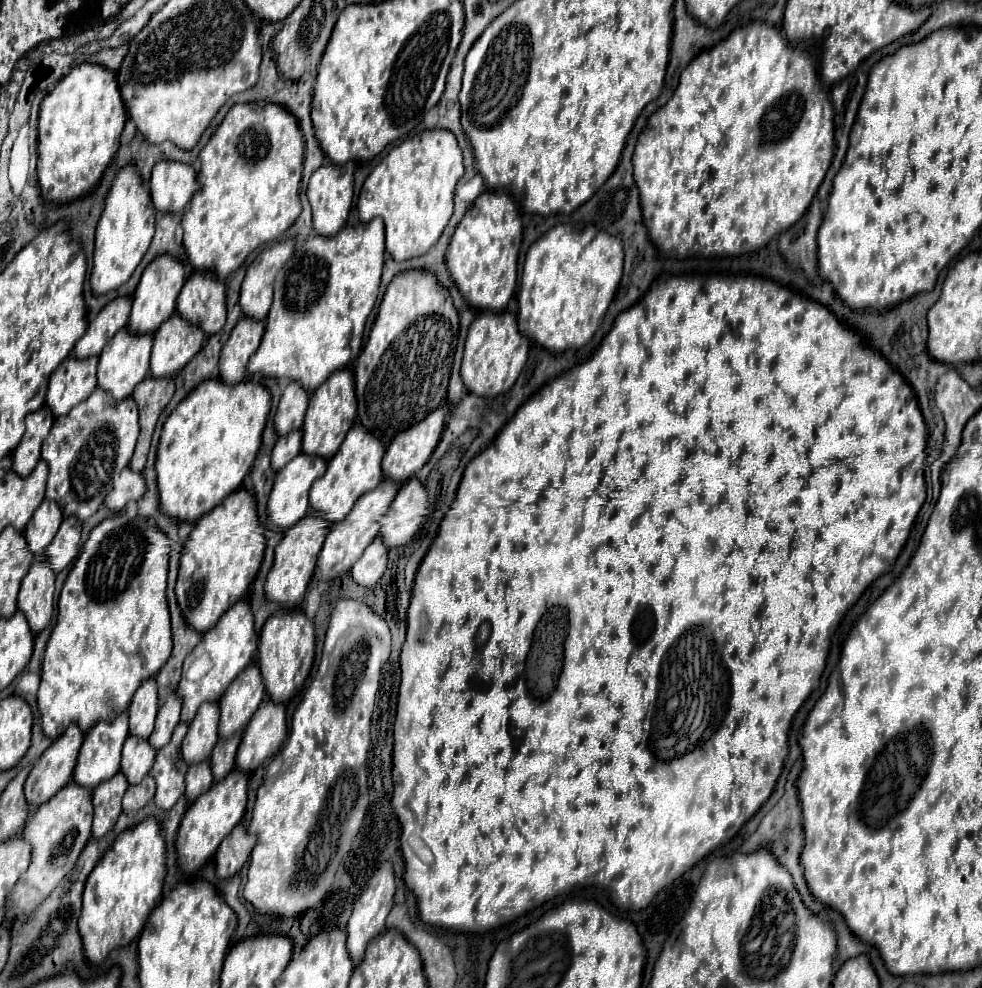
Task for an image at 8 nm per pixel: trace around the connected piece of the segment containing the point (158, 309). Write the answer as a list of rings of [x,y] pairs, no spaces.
[[[158,255],[142,273],[142,279],[136,287],[134,301],[132,301],[132,313],[128,321],[128,331],[132,335],[144,335],[144,333],[154,333],[170,315],[176,311],[176,299],[180,295],[180,289],[184,285],[184,267],[178,259],[172,255]]]

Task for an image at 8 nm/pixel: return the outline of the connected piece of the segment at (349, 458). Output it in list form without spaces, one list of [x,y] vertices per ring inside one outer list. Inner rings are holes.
[[[352,427],[348,431],[342,447],[338,449],[338,453],[328,461],[326,475],[322,475],[322,479],[318,479],[318,483],[314,483],[314,487],[310,491],[310,507],[316,513],[322,513],[322,517],[328,519],[330,523],[342,521],[350,513],[356,499],[362,493],[372,491],[384,479],[382,469],[380,469],[384,451],[386,449],[378,437],[370,435],[364,427]]]

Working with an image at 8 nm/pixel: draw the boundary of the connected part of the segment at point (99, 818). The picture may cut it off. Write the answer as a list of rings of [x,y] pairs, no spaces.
[[[116,773],[112,779],[102,781],[94,789],[94,823],[92,823],[92,837],[100,839],[104,837],[118,821],[118,815],[122,811],[122,797],[128,789],[128,781],[124,773]]]

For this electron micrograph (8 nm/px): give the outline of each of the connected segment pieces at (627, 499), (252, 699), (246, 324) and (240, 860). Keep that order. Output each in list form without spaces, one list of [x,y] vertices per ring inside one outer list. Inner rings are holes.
[[[690,275],[690,277],[660,279],[652,283],[648,293],[638,303],[634,303],[630,309],[622,311],[616,317],[606,339],[602,340],[588,360],[577,364],[568,372],[556,377],[554,381],[550,381],[548,385],[544,385],[538,393],[534,393],[504,425],[498,437],[480,455],[476,455],[470,461],[458,485],[456,499],[450,505],[448,515],[440,523],[438,537],[434,539],[432,547],[428,549],[416,573],[412,599],[408,607],[408,635],[400,655],[402,683],[400,683],[398,713],[394,723],[392,809],[402,825],[400,849],[406,861],[404,881],[418,897],[418,911],[424,923],[450,927],[458,931],[470,931],[470,927],[472,931],[486,931],[496,925],[510,923],[516,917],[552,899],[560,891],[582,883],[606,883],[608,887],[612,887],[611,896],[616,906],[622,909],[644,909],[660,889],[676,881],[684,871],[694,867],[716,847],[730,841],[740,831],[740,827],[752,815],[756,815],[756,811],[770,799],[774,785],[780,777],[784,759],[788,755],[788,731],[792,719],[800,709],[800,705],[806,701],[806,697],[818,685],[818,679],[826,665],[832,633],[836,631],[844,613],[860,599],[860,595],[878,577],[894,569],[896,563],[894,549],[898,557],[910,535],[912,523],[926,499],[924,461],[926,461],[928,427],[918,409],[918,401],[916,397],[912,397],[912,387],[906,383],[906,379],[898,375],[898,371],[890,367],[890,363],[876,349],[864,345],[866,345],[864,337],[846,329],[828,307],[796,291],[790,291],[788,287],[766,277],[718,275],[702,279]],[[562,606],[568,607],[566,619],[574,615],[574,627],[566,627],[566,631],[550,631],[550,627],[542,627],[542,617],[538,623],[534,623],[534,619],[538,619],[538,615],[546,615],[550,607],[558,611],[558,607]],[[482,623],[490,625],[490,639],[486,641],[482,651],[476,651],[474,635]],[[522,645],[530,647],[526,659],[522,659]]]
[[[250,663],[232,683],[230,687],[224,691],[224,695],[220,697],[220,735],[222,737],[230,737],[234,735],[236,731],[244,731],[246,723],[250,721],[250,717],[254,715],[254,711],[258,709],[258,705],[262,703],[264,699],[264,679],[258,671],[258,665],[256,663]]]
[[[242,317],[234,331],[230,333],[230,339],[226,341],[226,347],[222,347],[220,355],[220,379],[224,383],[240,383],[248,375],[248,359],[258,349],[258,343],[262,341],[262,321],[256,321],[252,317]]]
[[[236,825],[216,851],[216,875],[220,879],[236,875],[248,861],[254,845],[256,845],[256,835],[248,833],[244,825]]]

